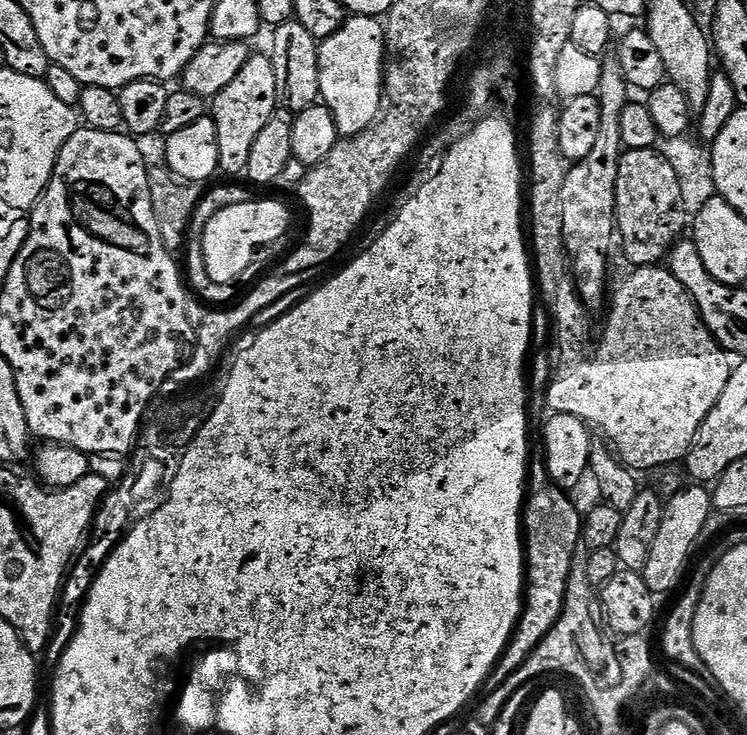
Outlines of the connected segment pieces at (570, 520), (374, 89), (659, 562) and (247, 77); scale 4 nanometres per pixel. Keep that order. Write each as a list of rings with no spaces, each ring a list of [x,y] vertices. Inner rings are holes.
[[[540,458],[533,459],[530,464],[530,483],[526,488],[522,513],[522,539],[526,545],[526,599],[522,604],[520,618],[516,622],[516,631],[512,633],[512,638],[500,655],[500,661],[497,662],[495,669],[482,685],[483,691],[488,694],[498,690],[512,674],[518,671],[555,628],[559,616],[563,612],[568,579],[571,576],[571,566],[574,562],[574,552],[582,544],[582,513],[576,507],[575,499],[565,489],[559,488],[553,482],[548,468]]]
[[[349,15],[330,38],[319,41],[320,100],[334,114],[341,137],[358,136],[380,119],[386,75],[386,28],[375,16]]]
[[[685,486],[677,496],[671,497],[665,503],[662,526],[658,526],[658,538],[654,538],[650,558],[642,573],[646,586],[650,586],[652,592],[663,594],[663,592],[674,591],[676,587],[679,589],[689,571],[688,559],[692,556],[692,547],[699,542],[708,519],[714,516],[713,493],[709,489],[707,492],[704,488],[707,487]],[[684,571],[686,571],[685,576]],[[680,579],[682,579],[681,584]]]
[[[254,54],[242,68],[242,74],[226,86],[210,100],[210,118],[218,130],[218,162],[219,171],[225,172],[225,177],[240,178],[248,171],[250,149],[262,134],[266,122],[278,111],[278,77],[276,66],[267,55]]]

